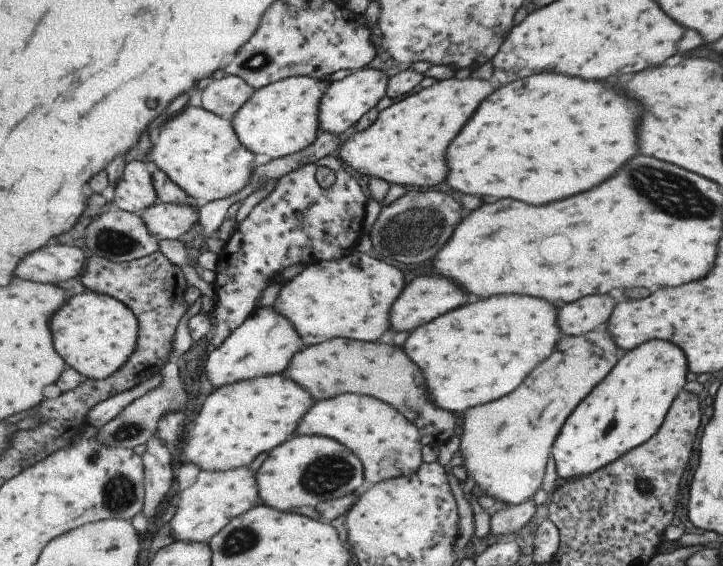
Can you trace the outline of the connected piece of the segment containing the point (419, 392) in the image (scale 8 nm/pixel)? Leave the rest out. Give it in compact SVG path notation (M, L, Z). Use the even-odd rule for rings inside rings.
M345 338L331 339L305 346L293 358L291 366L284 374L297 380L297 384L301 384L303 388L307 388L317 401L329 400L343 393L359 393L381 398L415 423L417 428L420 428L423 443L430 447L439 448L456 436L457 418L449 410L434 404L431 394L425 392L429 390L429 386L425 386L421 368L417 368L413 360L397 346Z

